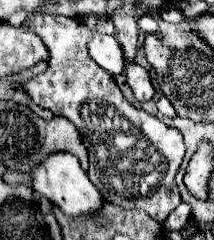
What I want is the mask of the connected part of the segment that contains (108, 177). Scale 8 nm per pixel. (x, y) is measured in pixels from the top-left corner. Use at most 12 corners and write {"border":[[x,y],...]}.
{"border":[[34,16],[50,64],[24,88],[66,116],[104,200],[162,224],[182,202],[176,128],[88,56],[100,18]]}

